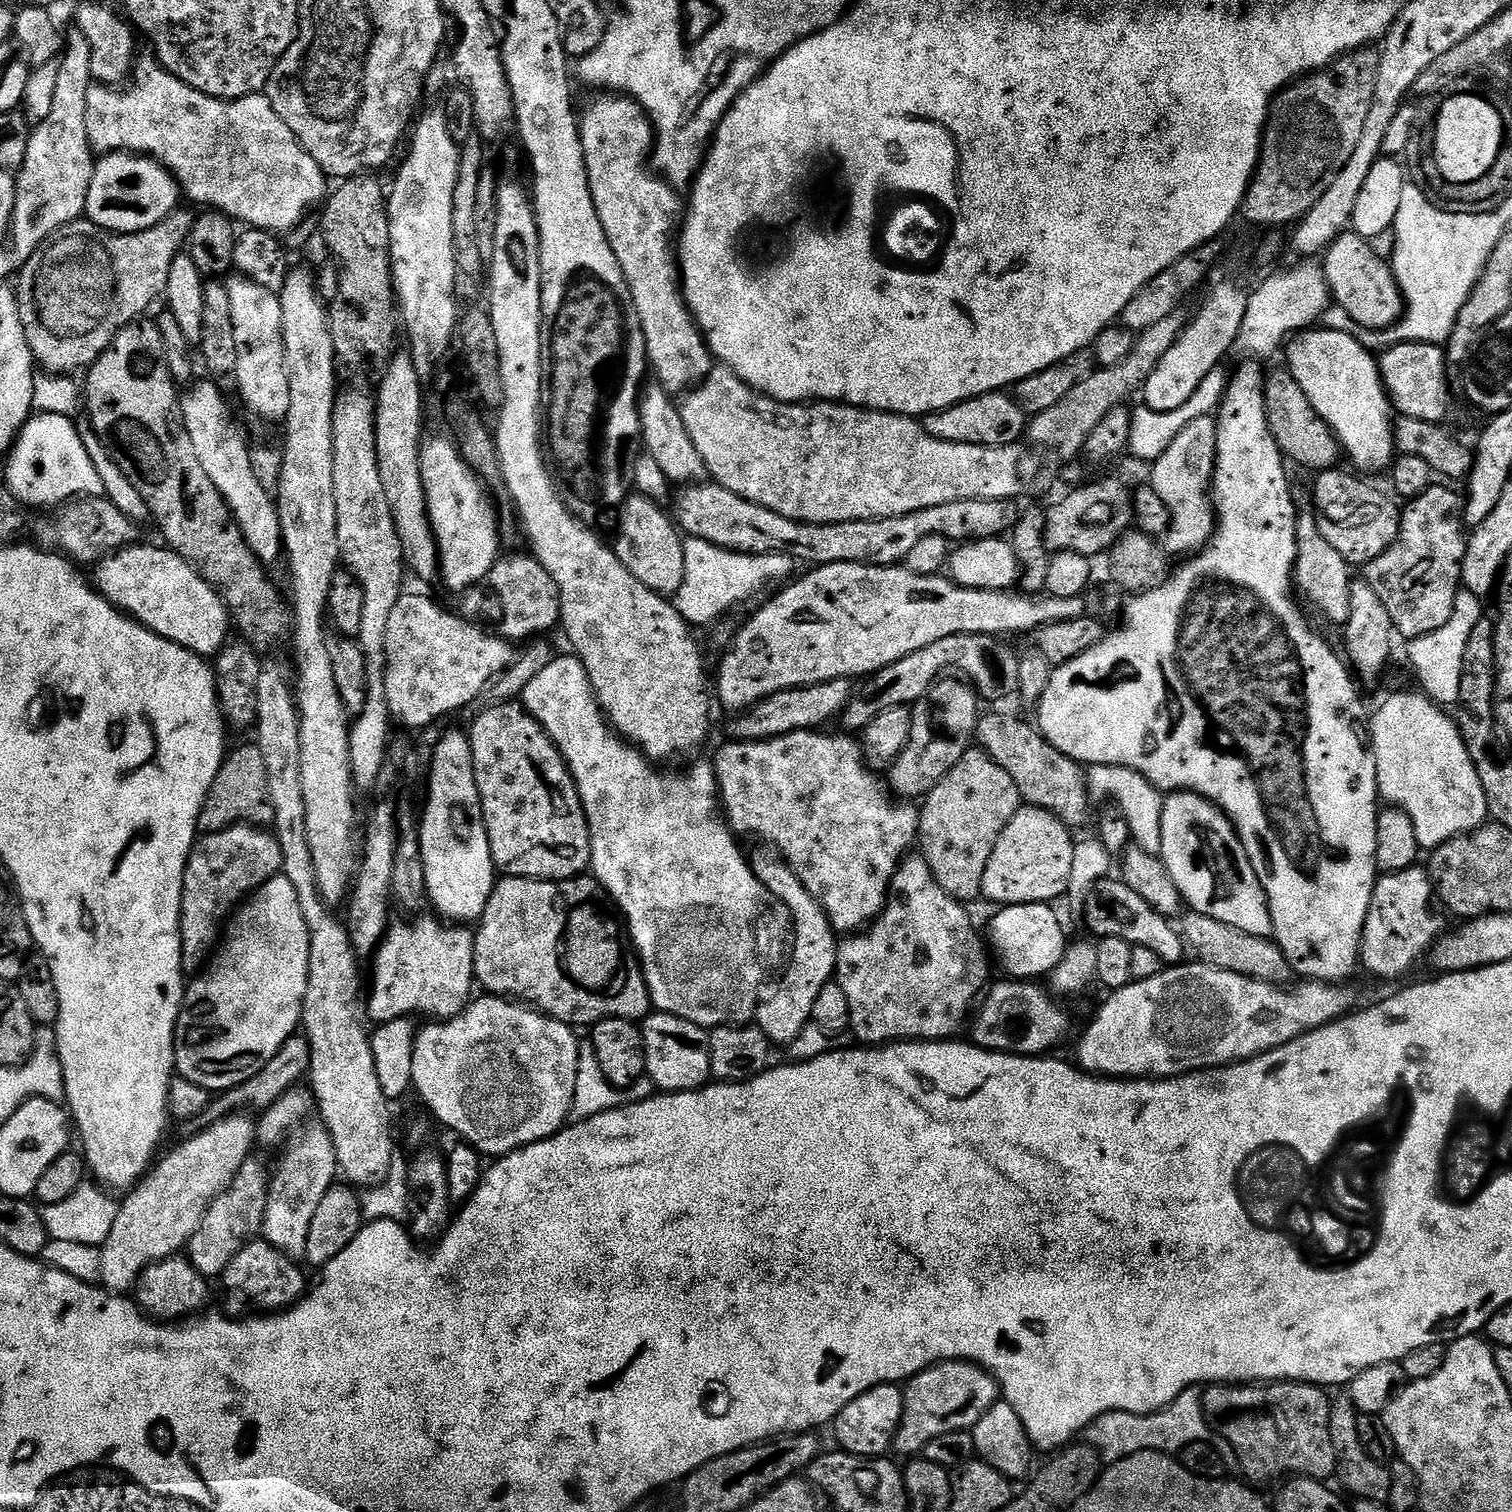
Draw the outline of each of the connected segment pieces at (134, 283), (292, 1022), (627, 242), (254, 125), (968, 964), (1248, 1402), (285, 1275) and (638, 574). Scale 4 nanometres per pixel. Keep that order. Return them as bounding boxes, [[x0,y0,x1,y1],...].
[[14,210,193,376],[175,874,310,1094],[578,94,714,394],[86,55,329,234],[834,854,990,1046],[1204,1382,1337,1486],[222,1238,306,1310],[614,494,684,598]]

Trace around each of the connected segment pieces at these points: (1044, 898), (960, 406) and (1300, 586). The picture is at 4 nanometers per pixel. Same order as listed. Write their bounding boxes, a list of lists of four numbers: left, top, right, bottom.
[[982,806,1074,906],[922,390,1026,446],[1294,511,1354,626]]

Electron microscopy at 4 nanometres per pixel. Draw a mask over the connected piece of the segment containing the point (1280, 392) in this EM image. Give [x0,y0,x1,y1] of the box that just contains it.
[1264,370,1342,470]

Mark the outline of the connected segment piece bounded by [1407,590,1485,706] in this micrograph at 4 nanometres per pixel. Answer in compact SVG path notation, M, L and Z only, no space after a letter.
M1465 590L1457 592L1456 602L1452 606L1452 616L1446 622L1446 626L1428 632L1425 636L1416 636L1407 641L1408 660L1412 663L1417 678L1420 679L1421 686L1419 685L1419 687L1422 689L1423 695L1441 706L1459 705L1466 642L1470 642L1470 634L1474 630L1474 626L1478 626L1478 622L1485 615L1484 608L1480 604L1483 604L1481 597L1474 593Z

